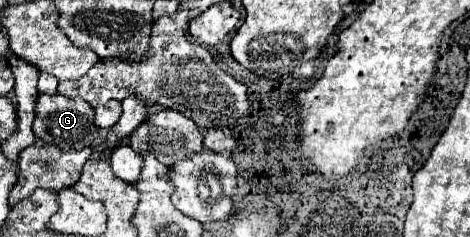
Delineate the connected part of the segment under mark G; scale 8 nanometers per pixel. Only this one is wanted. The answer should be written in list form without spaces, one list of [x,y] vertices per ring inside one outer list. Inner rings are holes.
[[[40,94],[36,104],[36,120],[34,120],[34,134],[48,144],[58,146],[62,152],[82,150],[90,146],[90,142],[98,134],[98,126],[90,126],[90,106],[82,98],[64,98],[64,96],[50,96]]]

